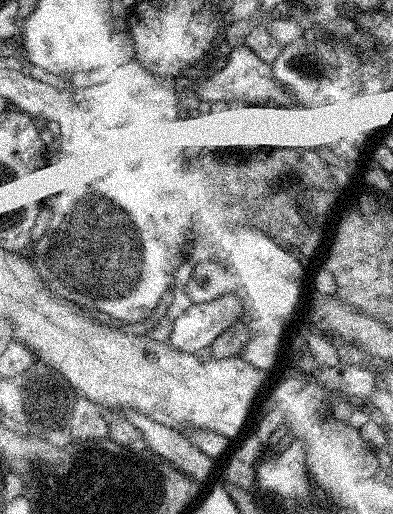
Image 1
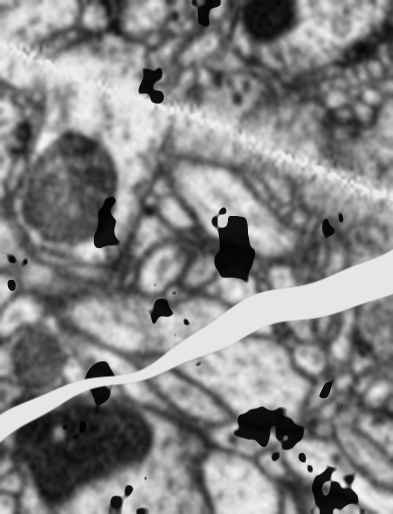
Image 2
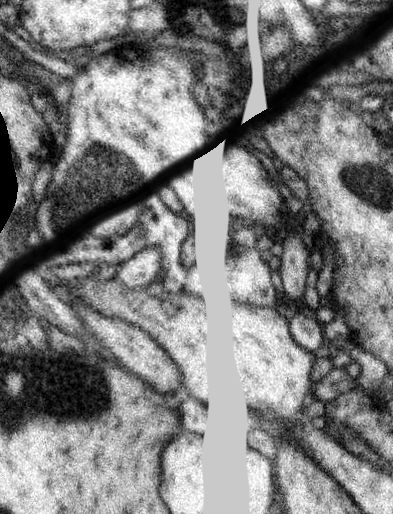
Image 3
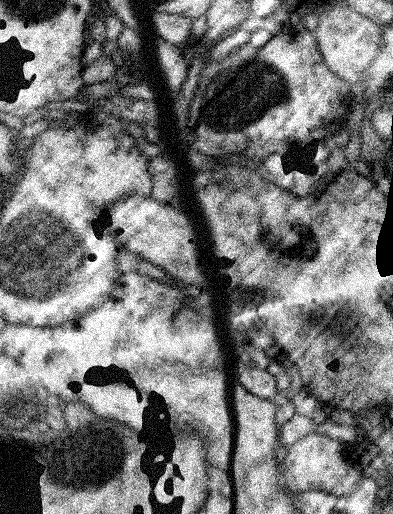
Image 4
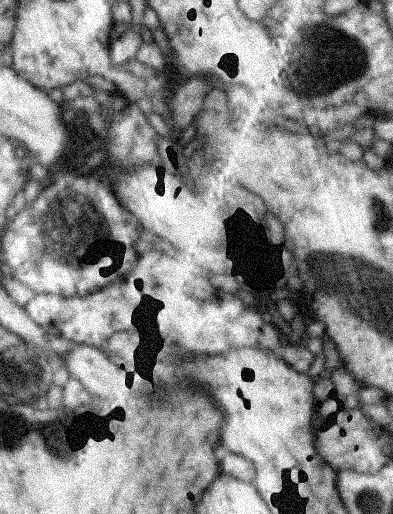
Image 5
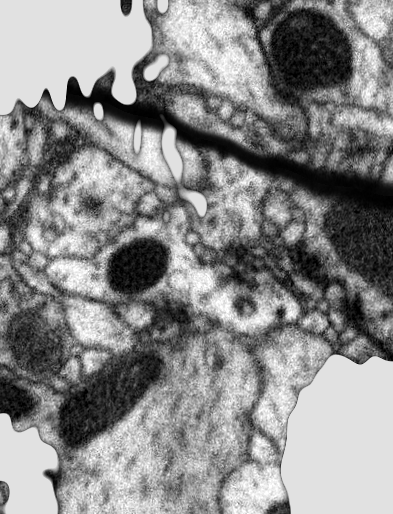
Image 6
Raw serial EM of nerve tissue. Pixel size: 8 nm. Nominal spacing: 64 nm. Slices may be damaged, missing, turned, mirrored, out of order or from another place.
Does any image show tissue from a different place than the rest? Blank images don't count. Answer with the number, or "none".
none

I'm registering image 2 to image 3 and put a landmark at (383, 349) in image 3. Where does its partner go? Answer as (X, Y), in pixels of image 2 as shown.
(389, 359)

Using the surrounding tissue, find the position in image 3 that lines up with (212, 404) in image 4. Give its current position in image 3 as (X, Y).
(198, 344)

